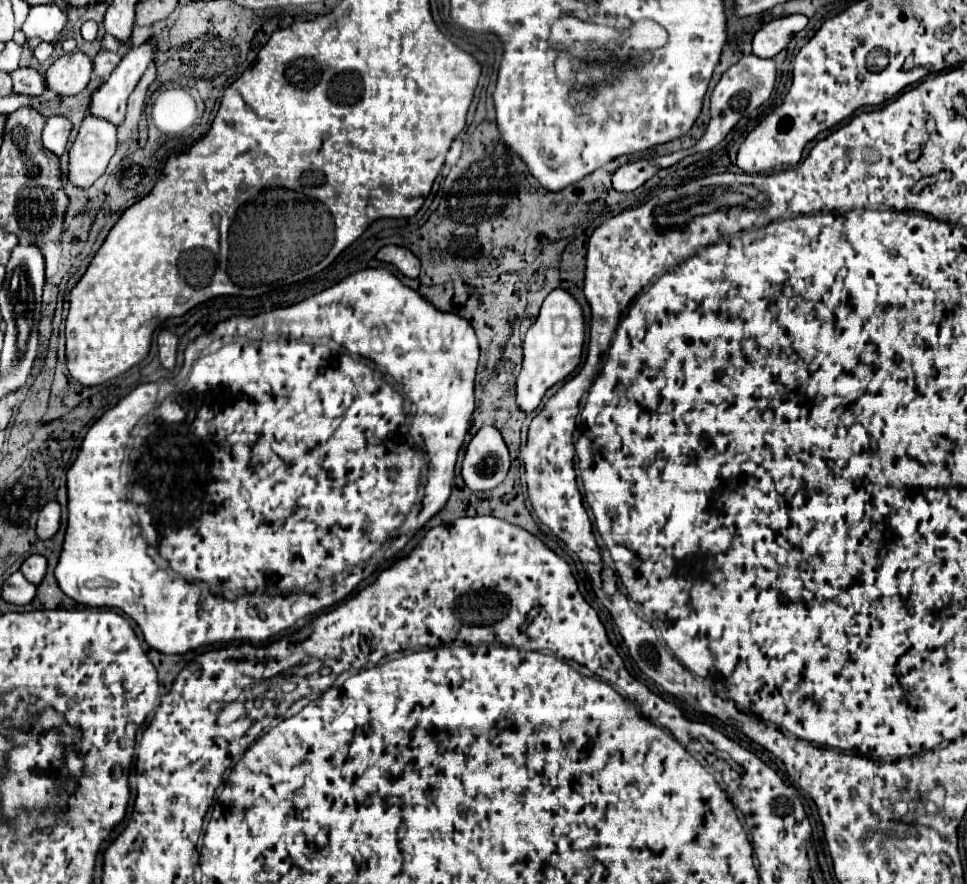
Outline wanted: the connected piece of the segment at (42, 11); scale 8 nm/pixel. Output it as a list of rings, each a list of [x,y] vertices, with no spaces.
[[[57,4],[31,6],[29,16],[23,24],[23,32],[27,38],[41,38],[43,42],[53,44],[67,24],[67,16],[61,12]]]

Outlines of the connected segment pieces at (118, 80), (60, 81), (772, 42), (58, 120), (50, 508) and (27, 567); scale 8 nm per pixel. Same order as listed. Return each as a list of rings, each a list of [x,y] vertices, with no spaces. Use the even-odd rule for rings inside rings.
[[[147,40],[141,46],[131,46],[121,58],[119,66],[113,70],[107,82],[103,82],[91,96],[91,114],[107,118],[115,126],[125,118],[127,98],[153,62],[155,46]]]
[[[71,52],[61,58],[57,58],[45,72],[47,90],[69,96],[79,94],[91,78],[91,60],[83,52]]]
[[[789,14],[763,24],[753,36],[753,54],[761,58],[773,58],[799,30],[807,26],[807,22],[809,20],[805,14]]]
[[[49,116],[43,128],[43,146],[53,154],[61,156],[67,146],[67,138],[71,132],[71,120],[65,116]]]
[[[55,500],[53,502],[47,502],[41,508],[39,518],[37,518],[37,526],[35,526],[37,538],[39,540],[51,538],[59,530],[59,524],[61,524],[61,506]]]
[[[33,554],[33,556],[25,558],[25,562],[21,564],[19,570],[21,570],[21,574],[25,578],[29,578],[31,584],[39,584],[43,574],[45,574],[45,568],[47,568],[47,560],[43,556],[39,556],[39,554]]]

